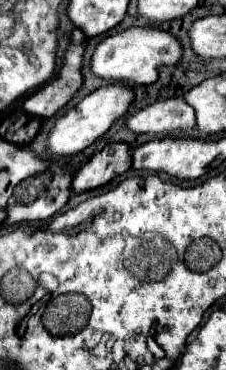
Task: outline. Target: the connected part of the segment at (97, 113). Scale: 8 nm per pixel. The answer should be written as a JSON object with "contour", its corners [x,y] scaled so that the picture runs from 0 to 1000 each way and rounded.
{"contour":[[[473,230],[473,235],[447,235],[412,251],[394,251],[376,268],[358,268],[341,278],[341,289],[305,295],[279,316],[252,322],[252,332],[235,338],[235,349],[199,381],[208,408],[243,424],[305,424],[305,419],[358,414],[420,376],[438,376],[500,338],[500,327],[518,327],[535,311],[553,311],[580,273],[588,273],[588,246],[544,230]]]}

